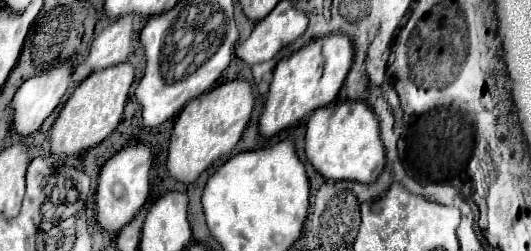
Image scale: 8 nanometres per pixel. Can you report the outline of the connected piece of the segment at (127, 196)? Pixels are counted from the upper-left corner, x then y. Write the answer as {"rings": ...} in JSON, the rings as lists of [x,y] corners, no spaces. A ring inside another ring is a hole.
{"rings":[[[132,144],[116,152],[100,170],[98,190],[96,190],[96,218],[100,226],[116,234],[126,226],[144,206],[150,194],[150,168],[152,168],[152,146],[150,144]]]}

